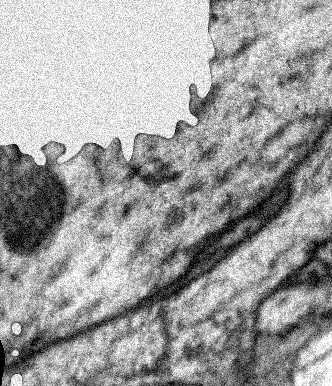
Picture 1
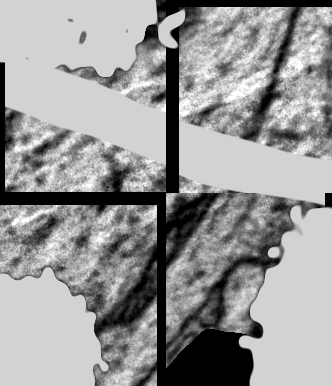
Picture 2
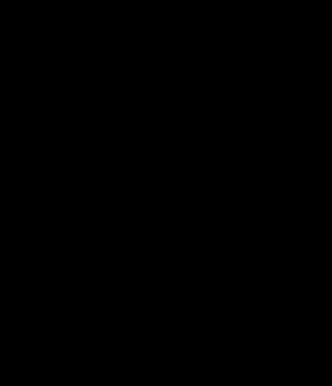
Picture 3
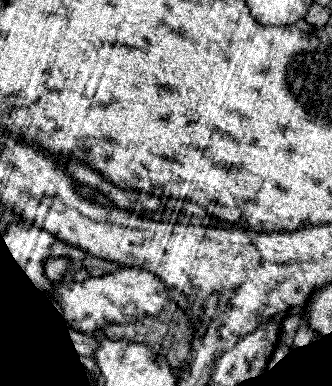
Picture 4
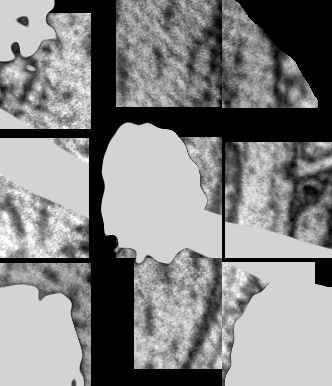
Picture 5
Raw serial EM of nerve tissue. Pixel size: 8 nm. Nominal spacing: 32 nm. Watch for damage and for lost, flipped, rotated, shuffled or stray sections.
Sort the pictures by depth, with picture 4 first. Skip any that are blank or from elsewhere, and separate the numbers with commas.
4, 2, 1, 5

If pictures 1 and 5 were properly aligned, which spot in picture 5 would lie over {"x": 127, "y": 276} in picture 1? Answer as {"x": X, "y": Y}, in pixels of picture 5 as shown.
{"x": 178, "y": 309}

